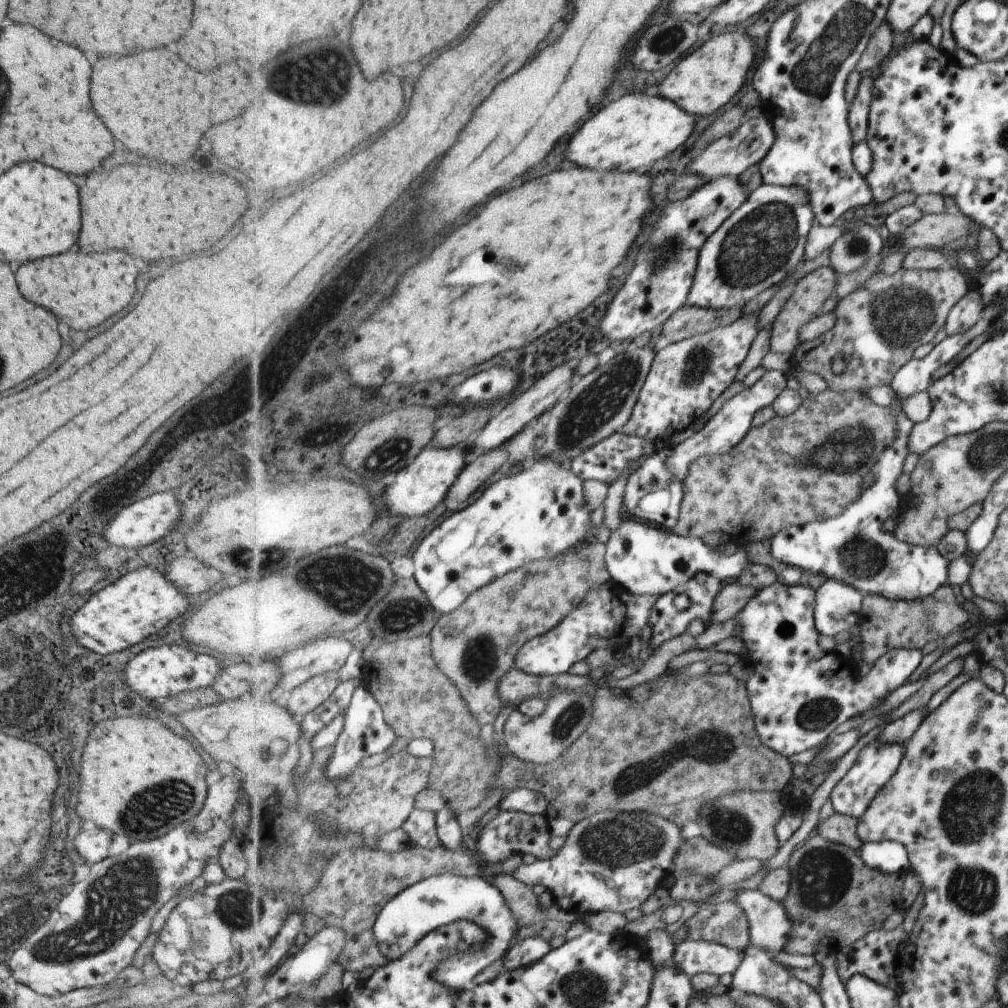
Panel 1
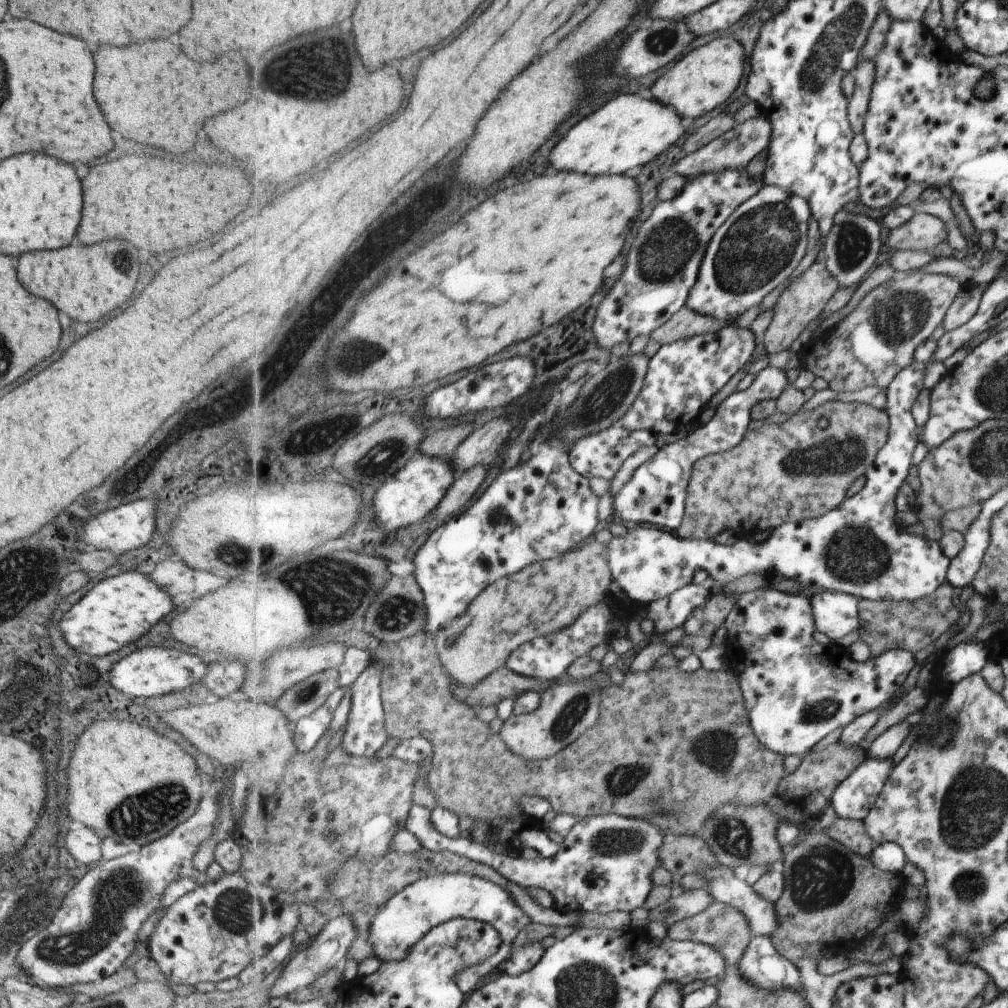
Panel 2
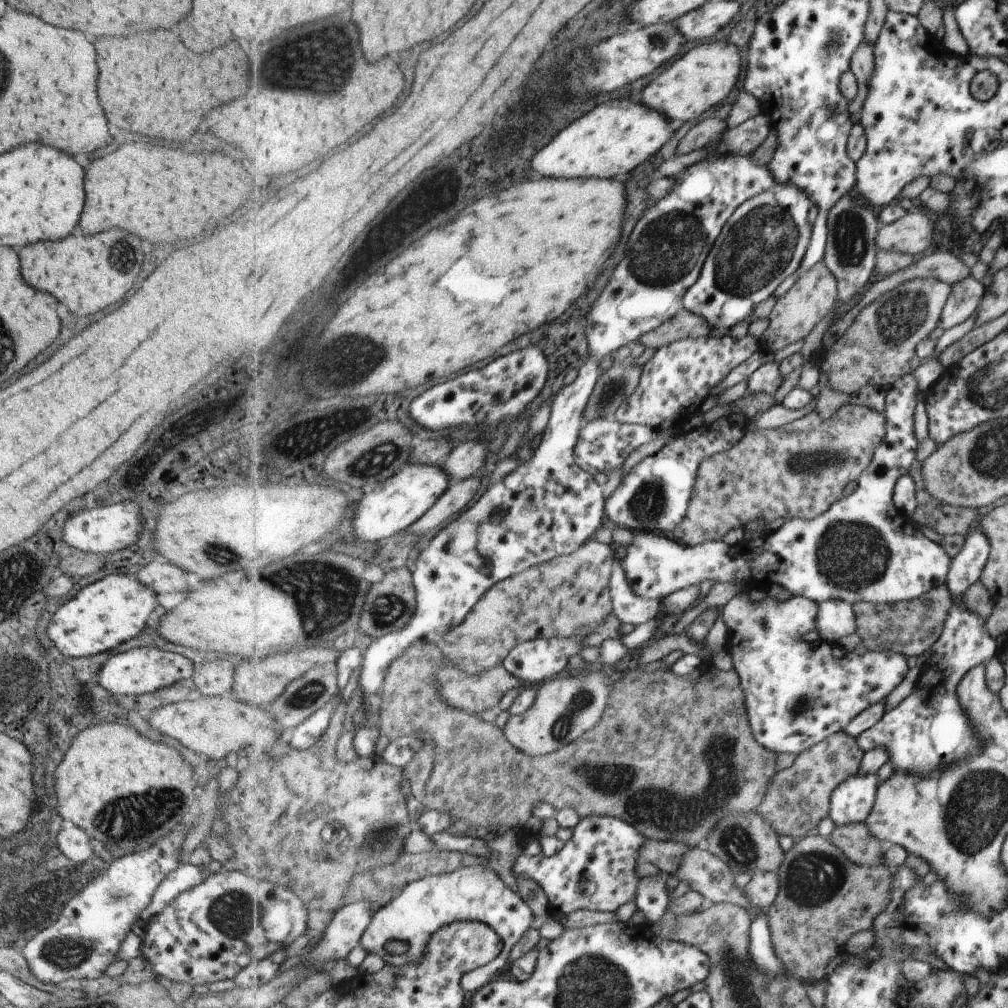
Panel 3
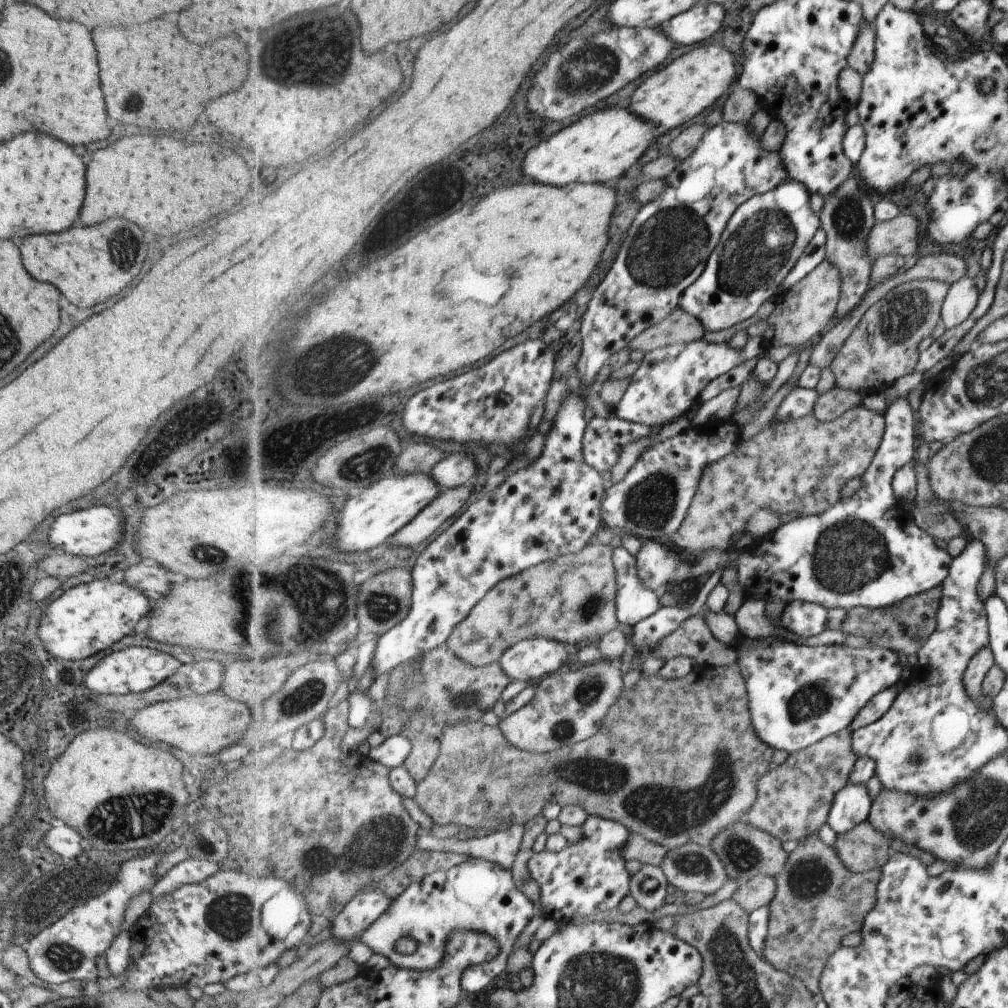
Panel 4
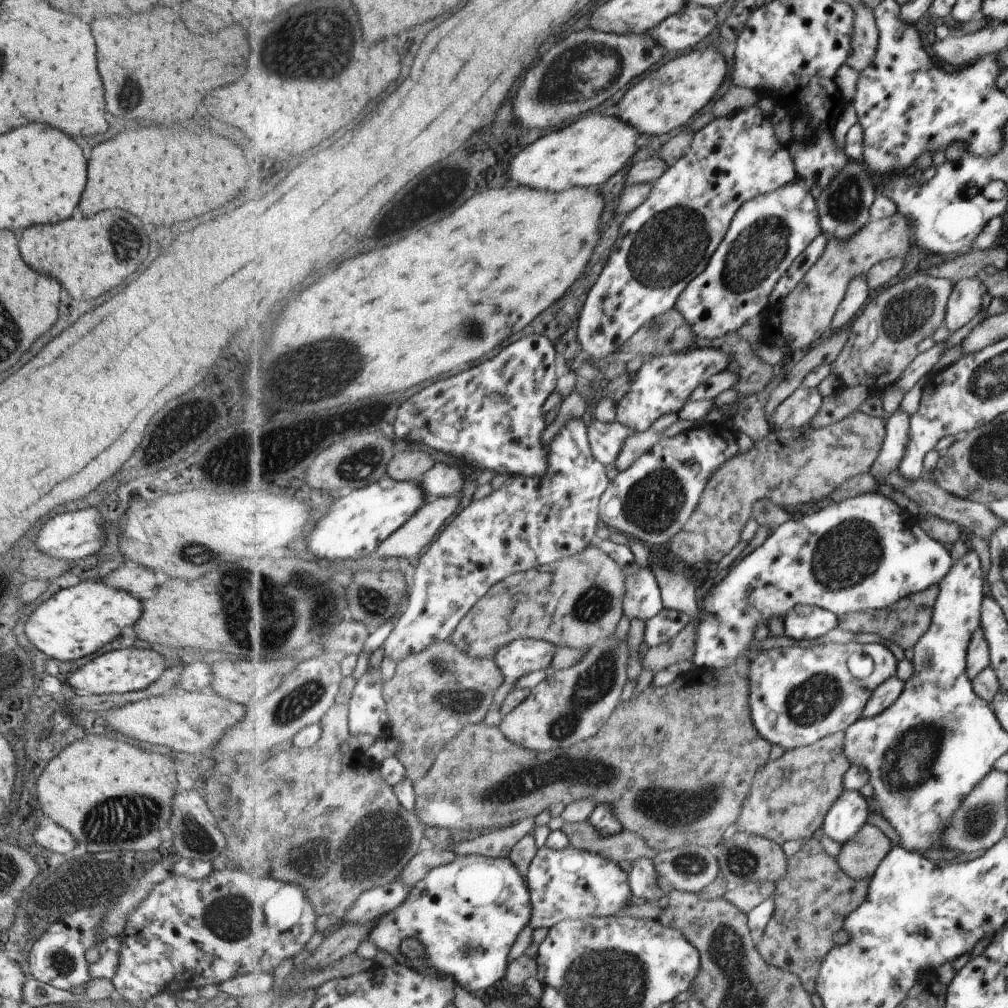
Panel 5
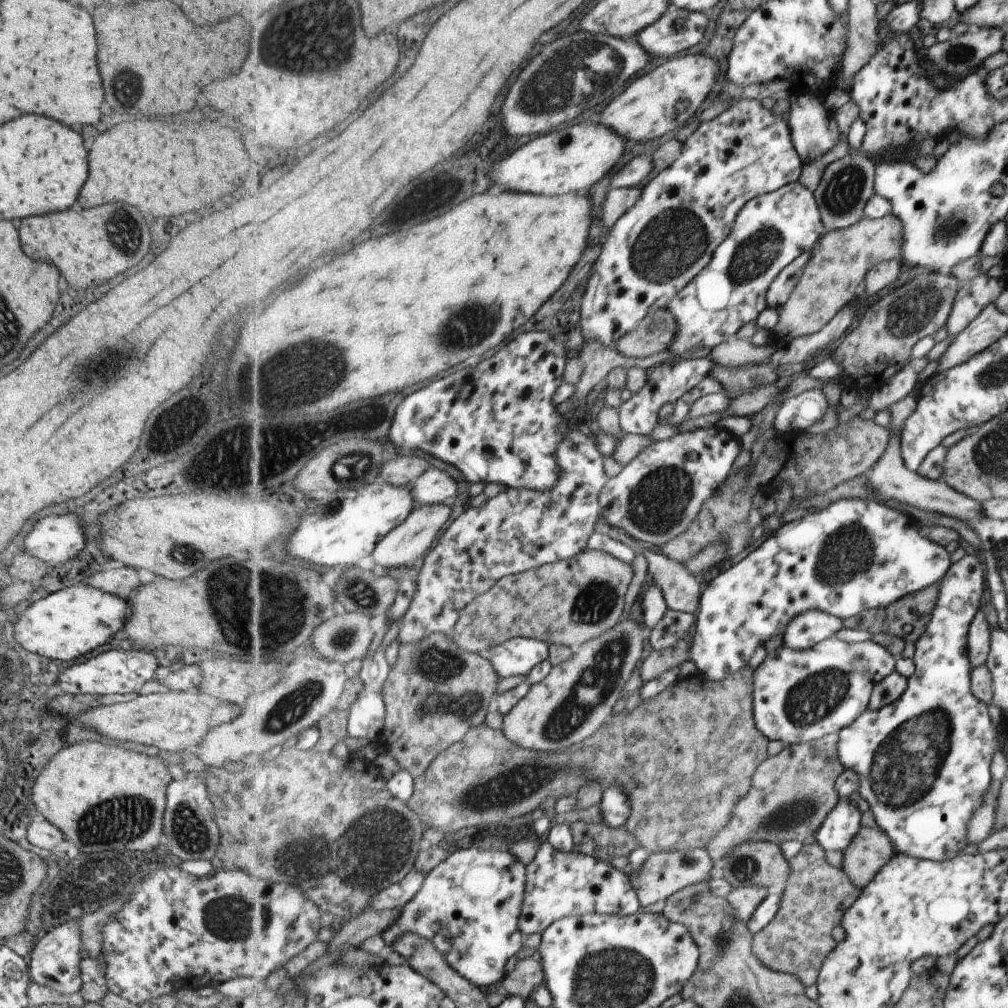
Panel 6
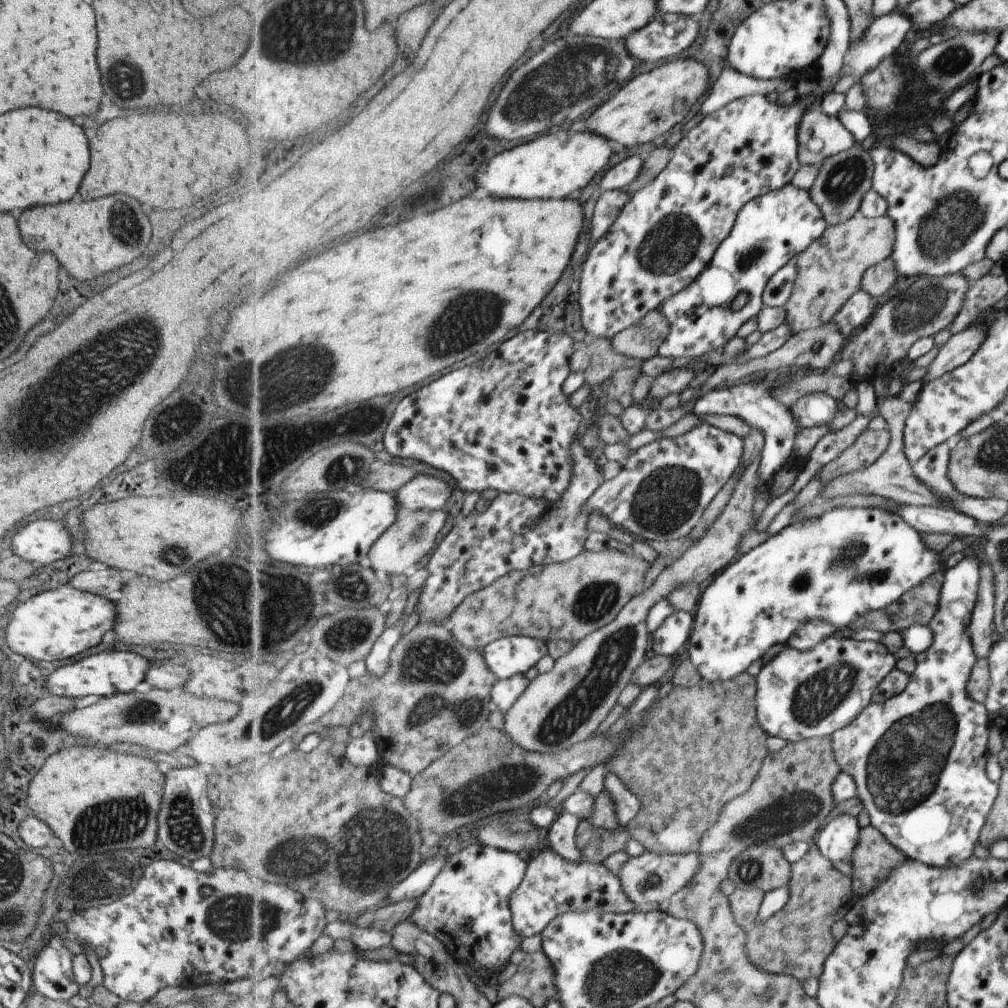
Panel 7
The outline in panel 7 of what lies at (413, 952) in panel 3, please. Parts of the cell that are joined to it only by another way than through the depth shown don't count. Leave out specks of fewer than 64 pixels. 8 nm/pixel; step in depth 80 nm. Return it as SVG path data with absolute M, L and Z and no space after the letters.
M473 842L450 856L449 864L439 873L434 884L416 899L416 907L409 919L421 930L442 940L457 960L464 959L484 982L491 983L494 972L503 970L521 946L520 936L514 929L510 902L512 894L522 885L529 865L528 858L521 854Z

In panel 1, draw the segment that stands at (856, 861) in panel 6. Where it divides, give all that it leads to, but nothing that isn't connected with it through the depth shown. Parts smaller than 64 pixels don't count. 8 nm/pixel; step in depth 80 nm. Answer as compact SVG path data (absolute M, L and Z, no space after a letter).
M834 812L821 821L817 832L827 840L861 850L863 841L858 837L858 820L855 817Z

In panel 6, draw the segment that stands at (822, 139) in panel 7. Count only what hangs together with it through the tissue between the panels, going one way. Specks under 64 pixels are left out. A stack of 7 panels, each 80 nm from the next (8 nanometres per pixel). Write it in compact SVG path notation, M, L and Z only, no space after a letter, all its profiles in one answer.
M809 92L806 95L793 93L790 102L788 125L795 150L803 162L825 156L837 144L839 130L823 100Z

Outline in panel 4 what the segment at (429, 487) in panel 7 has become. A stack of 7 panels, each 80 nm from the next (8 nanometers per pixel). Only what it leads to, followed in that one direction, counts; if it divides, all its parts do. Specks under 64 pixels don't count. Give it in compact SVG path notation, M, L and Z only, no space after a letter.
M454 452L447 455L430 472L442 490L470 486L480 469L475 464L474 455L469 452Z

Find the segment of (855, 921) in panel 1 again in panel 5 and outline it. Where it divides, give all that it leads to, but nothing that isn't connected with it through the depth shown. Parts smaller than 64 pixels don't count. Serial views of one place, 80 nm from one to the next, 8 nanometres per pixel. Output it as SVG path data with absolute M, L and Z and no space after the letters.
M818 835L806 839L801 850L789 858L789 863L786 876L776 882L773 898L777 907L757 947L768 963L799 974L805 987L815 994L822 964L837 946L835 934L845 929L846 918L868 898L874 875L851 878L838 859L825 852Z

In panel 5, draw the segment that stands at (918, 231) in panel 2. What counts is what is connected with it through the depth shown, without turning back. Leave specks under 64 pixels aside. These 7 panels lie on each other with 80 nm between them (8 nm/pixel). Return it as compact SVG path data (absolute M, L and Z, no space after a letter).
M898 212L895 216L886 218L885 220L872 220L865 229L860 230L859 234L856 234L852 239L848 239L847 241L830 237L823 256L817 261L815 266L811 267L811 270L808 270L799 286L793 292L790 292L785 300L781 300L776 306L769 308L765 319L767 329L764 332L763 343L768 346L782 347L783 340L787 338L785 346L789 348L789 355L791 357L796 357L800 353L809 350L820 338L823 338L831 331L835 313L838 312L839 305L842 304L847 292L849 292L850 282L855 277L868 274L881 261L907 256L914 243L911 242L911 234L913 233L914 228L911 227L910 219Z

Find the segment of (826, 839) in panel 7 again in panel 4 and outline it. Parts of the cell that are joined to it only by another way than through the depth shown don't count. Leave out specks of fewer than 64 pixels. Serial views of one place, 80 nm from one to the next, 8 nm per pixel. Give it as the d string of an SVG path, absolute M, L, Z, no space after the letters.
M849 780L835 795L828 824L837 835L849 832L868 820L873 804L867 786Z

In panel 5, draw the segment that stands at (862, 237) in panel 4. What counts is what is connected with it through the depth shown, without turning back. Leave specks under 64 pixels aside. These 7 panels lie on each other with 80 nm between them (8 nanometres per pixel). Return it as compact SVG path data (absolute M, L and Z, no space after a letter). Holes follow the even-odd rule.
M850 160L842 173L839 173L828 187L822 189L817 199L818 209L822 219L822 229L830 237L847 241L859 234L859 231L865 229L872 221L870 210L878 192L873 186L871 176L863 161ZM867 274L855 277L850 282L849 292L839 305L838 312L835 313L831 331L838 331L849 326L853 316L862 312L861 308L865 306L867 298L869 298L869 288Z

